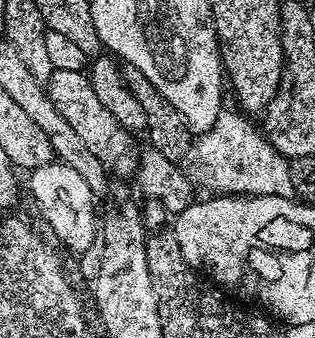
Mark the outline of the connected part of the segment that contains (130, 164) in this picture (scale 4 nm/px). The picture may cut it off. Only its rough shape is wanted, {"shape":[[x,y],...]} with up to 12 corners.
{"shape":[[54,69],[62,119],[115,176],[138,168],[133,134],[102,107],[87,72]]}

